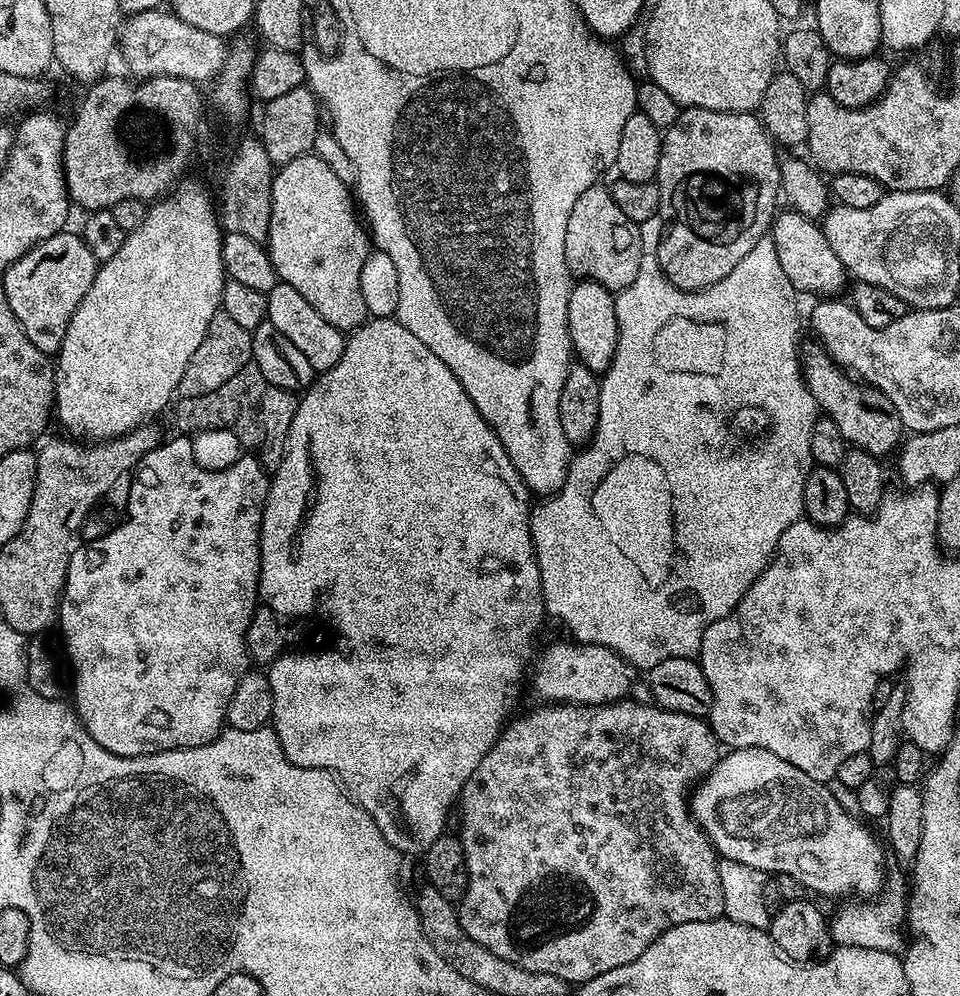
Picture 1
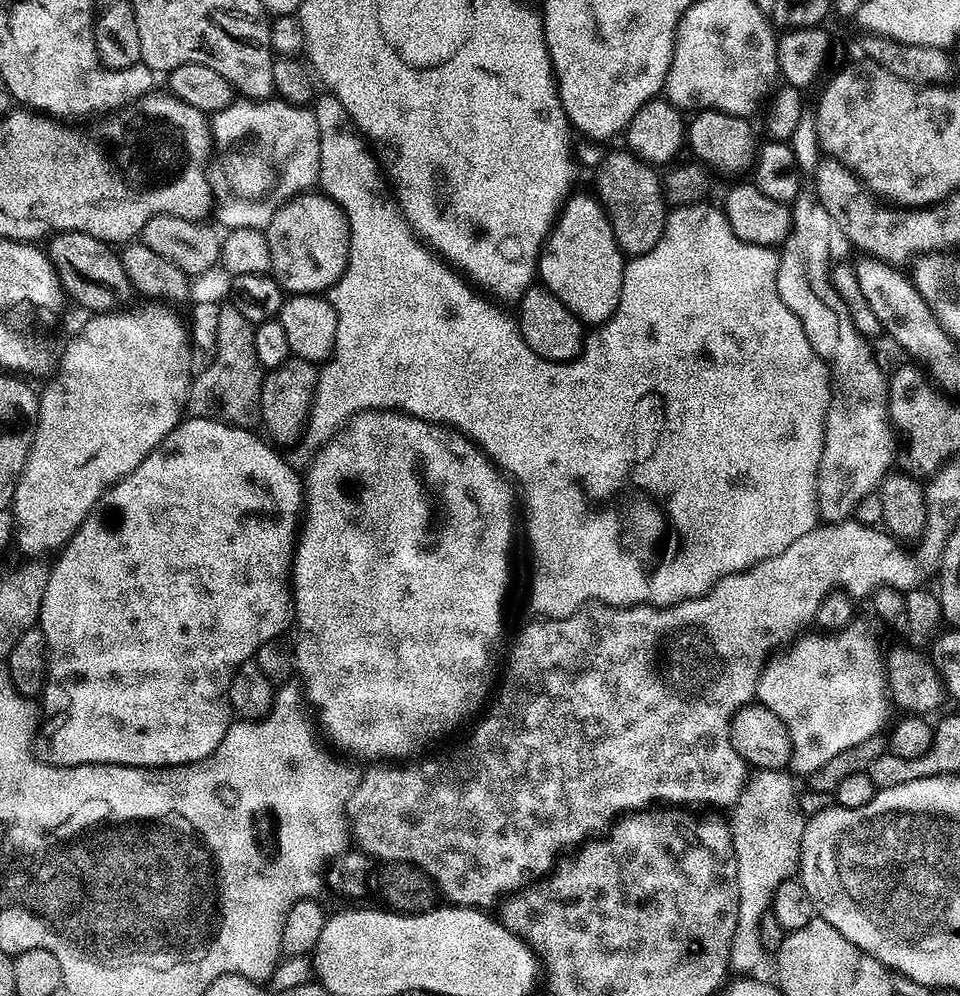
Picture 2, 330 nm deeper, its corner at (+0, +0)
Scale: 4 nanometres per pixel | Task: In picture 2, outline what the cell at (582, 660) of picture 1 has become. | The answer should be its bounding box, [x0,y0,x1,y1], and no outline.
[346,518,922,910]

